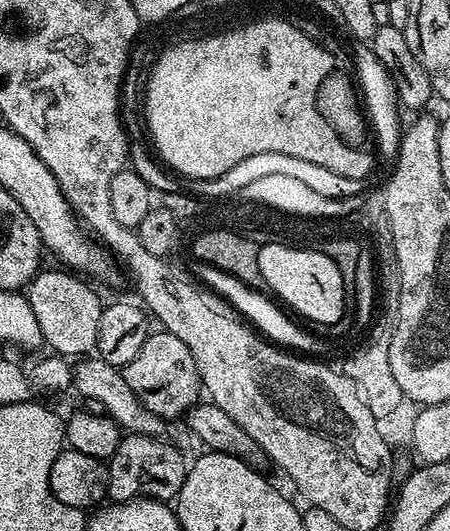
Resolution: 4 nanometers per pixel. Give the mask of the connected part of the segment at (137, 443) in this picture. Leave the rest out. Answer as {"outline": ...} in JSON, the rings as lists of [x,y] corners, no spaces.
{"outline":[[[124,434],[119,440],[117,449],[106,460],[107,469],[107,499],[111,503],[124,503],[130,499],[146,497],[148,499],[158,499],[160,501],[174,500],[178,495],[181,485],[187,476],[188,460],[183,460],[183,455],[171,443],[166,443],[166,438],[154,435],[133,435]]]}

